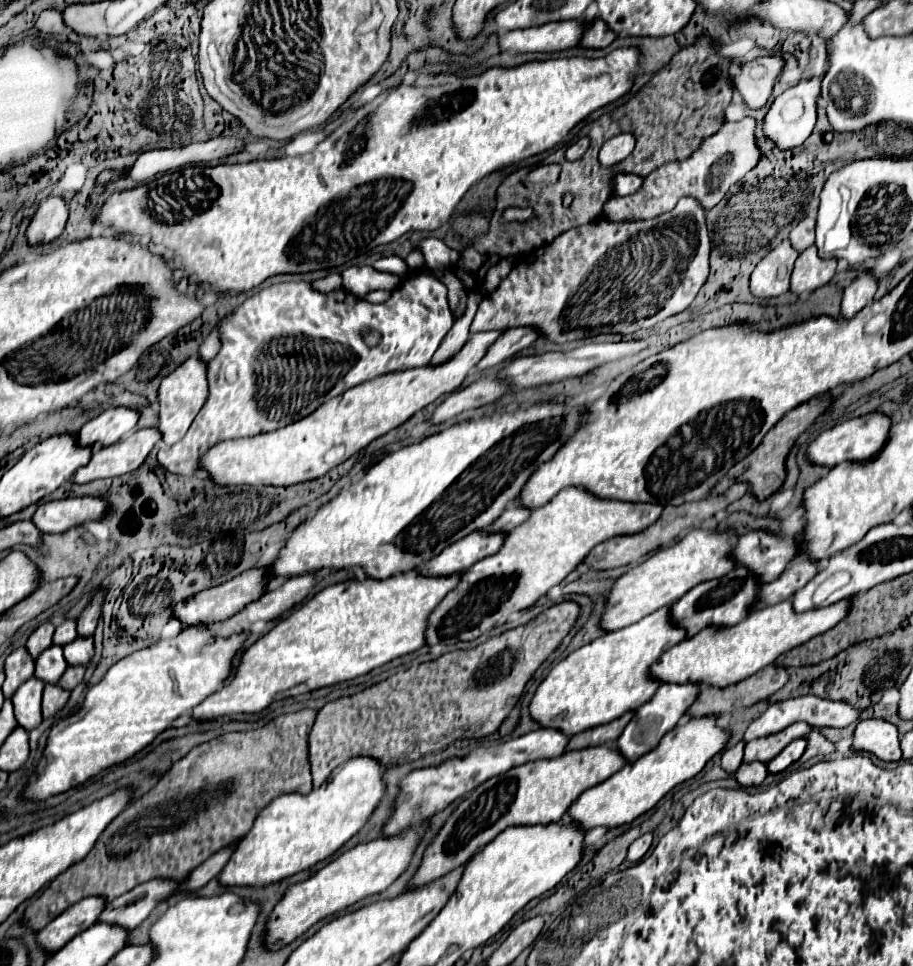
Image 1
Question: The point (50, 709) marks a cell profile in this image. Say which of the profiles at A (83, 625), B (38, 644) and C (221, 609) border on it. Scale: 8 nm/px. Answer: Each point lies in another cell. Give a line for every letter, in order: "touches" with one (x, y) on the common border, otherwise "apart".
A: apart
B: apart
C: apart

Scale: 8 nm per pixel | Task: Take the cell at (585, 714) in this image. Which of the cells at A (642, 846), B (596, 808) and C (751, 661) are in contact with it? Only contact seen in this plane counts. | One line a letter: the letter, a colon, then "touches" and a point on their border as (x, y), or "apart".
A: apart
B: apart
C: touches (661, 656)

